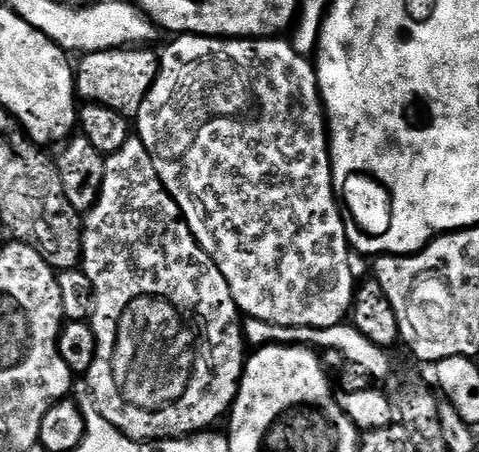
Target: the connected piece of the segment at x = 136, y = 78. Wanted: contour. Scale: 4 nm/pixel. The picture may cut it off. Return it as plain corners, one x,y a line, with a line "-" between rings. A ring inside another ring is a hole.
125,47
107,49
104,52
88,52
76,64
74,86
83,101
103,104
127,118
137,117
148,90
158,76
160,58
149,47
-
83,96
83,97
82,97

